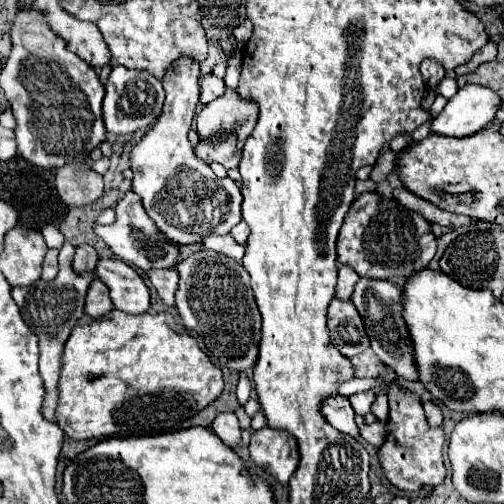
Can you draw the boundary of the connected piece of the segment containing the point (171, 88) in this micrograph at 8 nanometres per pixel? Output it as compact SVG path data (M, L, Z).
M182 57L164 75L166 101L156 125L132 149L132 191L142 197L144 209L156 227L176 243L198 243L206 235L228 235L242 221L242 193L234 179L216 177L212 169L196 159L186 139L198 103L198 63Z

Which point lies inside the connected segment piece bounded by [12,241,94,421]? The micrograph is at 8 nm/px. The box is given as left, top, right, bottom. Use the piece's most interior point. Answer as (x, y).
(51, 309)

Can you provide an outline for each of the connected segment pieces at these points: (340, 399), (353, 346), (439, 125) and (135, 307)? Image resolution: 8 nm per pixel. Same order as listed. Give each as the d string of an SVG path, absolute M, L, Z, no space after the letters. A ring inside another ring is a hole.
M336 395L336 397L326 399L322 403L322 415L338 431L344 431L344 433L360 439L360 429L354 423L354 409L352 409L348 397Z
M332 299L328 307L328 327L332 335L332 343L338 347L342 355L354 357L370 347L370 339L350 299Z
M466 85L448 99L444 111L434 117L430 133L444 137L470 137L482 131L500 109L500 97L482 85Z
M100 259L96 275L110 289L116 309L124 313L146 313L150 309L150 291L142 277L124 261Z

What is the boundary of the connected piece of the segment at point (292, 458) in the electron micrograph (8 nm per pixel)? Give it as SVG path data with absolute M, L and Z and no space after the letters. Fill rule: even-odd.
M262 427L260 431L252 433L248 449L250 459L282 485L286 485L290 475L296 471L298 465L296 441L284 431Z

